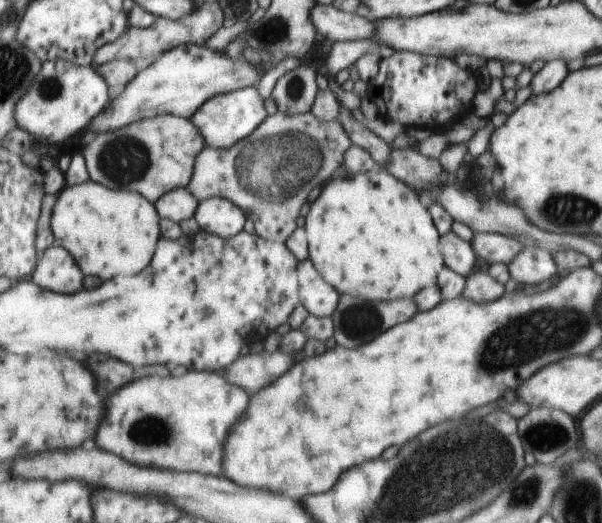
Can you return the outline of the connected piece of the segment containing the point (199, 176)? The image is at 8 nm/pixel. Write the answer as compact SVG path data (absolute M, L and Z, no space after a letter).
M309 111L293 116L280 112L231 148L203 148L185 188L199 202L213 197L232 201L248 215L257 236L283 243L301 228L305 208L313 204L327 182L346 176L343 152L353 145L337 119L321 121Z

